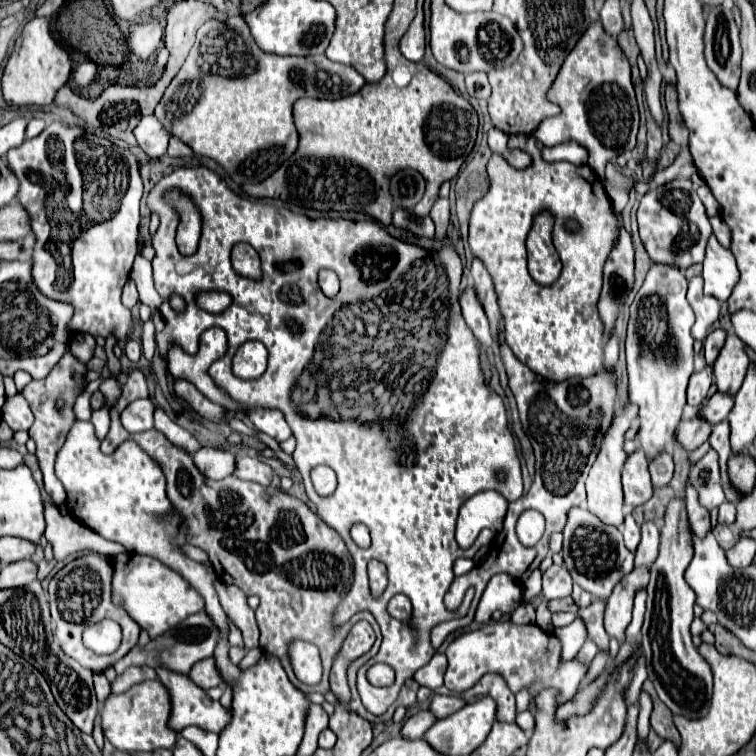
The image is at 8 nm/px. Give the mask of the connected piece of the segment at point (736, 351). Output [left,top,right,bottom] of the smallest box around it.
[714,333,750,395]

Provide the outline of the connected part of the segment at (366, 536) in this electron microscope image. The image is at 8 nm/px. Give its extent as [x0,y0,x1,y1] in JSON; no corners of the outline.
[350,523,370,547]

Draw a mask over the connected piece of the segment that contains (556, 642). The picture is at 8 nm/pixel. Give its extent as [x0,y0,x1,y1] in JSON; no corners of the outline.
[444,621,588,703]

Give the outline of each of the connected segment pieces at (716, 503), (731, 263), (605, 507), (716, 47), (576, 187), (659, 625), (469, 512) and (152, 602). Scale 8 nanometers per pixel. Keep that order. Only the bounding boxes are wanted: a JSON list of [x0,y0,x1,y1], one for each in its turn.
[[690,451,724,509],[702,235,740,301],[586,403,636,527],[706,7,740,91],[468,135,622,383],[642,497,712,717],[456,491,508,549],[112,553,202,637]]

